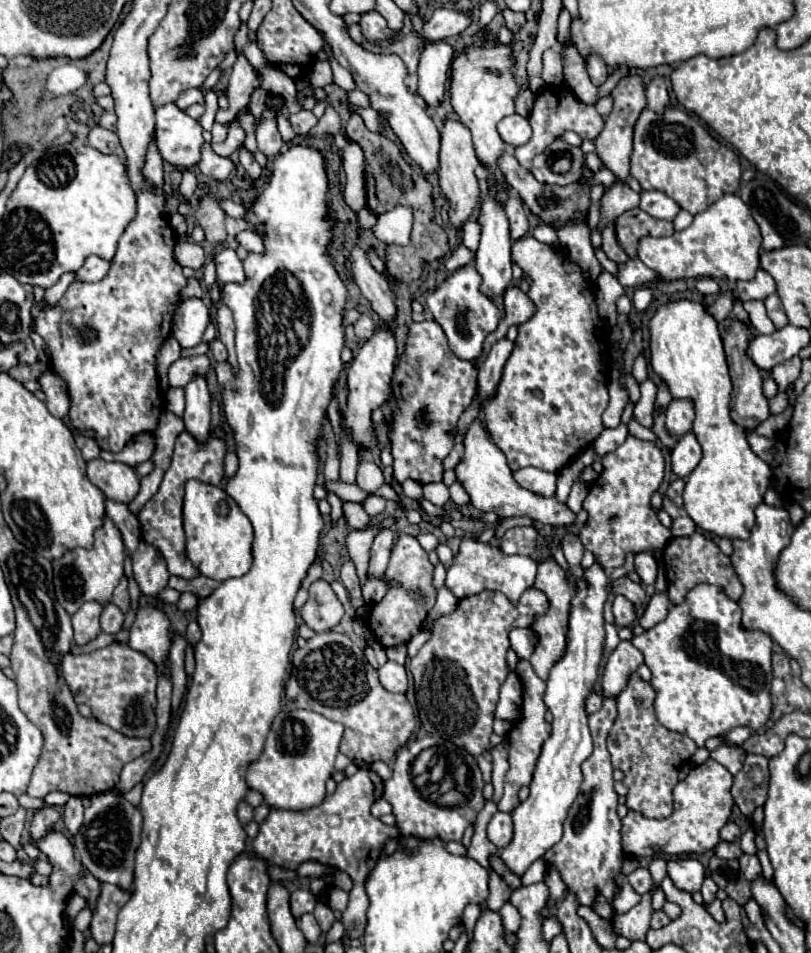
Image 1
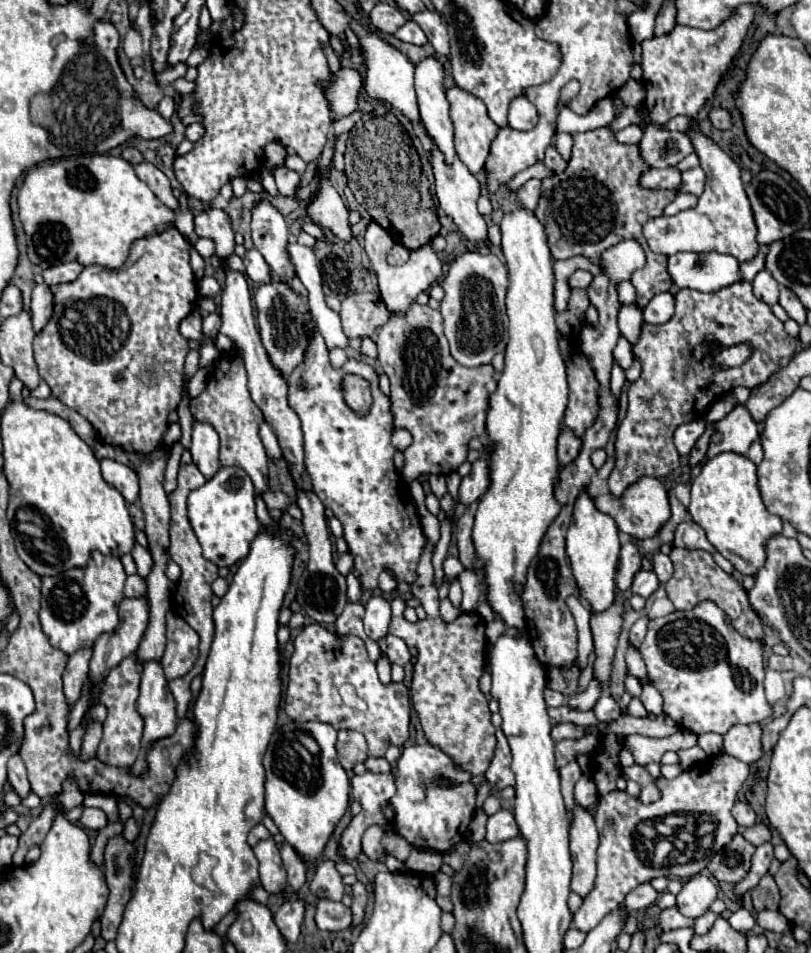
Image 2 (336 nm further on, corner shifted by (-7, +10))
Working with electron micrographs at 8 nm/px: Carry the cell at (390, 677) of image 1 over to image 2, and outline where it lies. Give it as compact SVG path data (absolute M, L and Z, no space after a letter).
M387 635L387 657L391 659L391 663L405 665L405 663L409 663L411 653L409 653L403 639L399 639L395 635Z

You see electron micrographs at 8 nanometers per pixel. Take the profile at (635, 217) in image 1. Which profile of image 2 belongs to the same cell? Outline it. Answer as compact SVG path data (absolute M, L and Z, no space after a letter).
M607 127L595 129L595 131L585 131L585 133L575 133L573 135L573 151L571 151L571 163L567 165L567 169L563 173L545 177L541 183L541 199L539 205L535 209L535 217L541 221L541 225L545 227L547 233L547 243L549 249L553 253L555 259L565 259L571 255L585 255L589 257L593 263L599 263L599 255L603 249L613 247L615 243L623 241L623 239L635 239L645 255L647 255L647 263L643 269L635 271L631 275L631 283L637 289L637 305L641 309L647 307L647 303L663 291L669 291L671 281L669 281L669 273L665 269L665 255L657 255L649 249L641 227L653 219L659 217L665 209L665 205L669 205L675 197L675 191L667 191L667 189L641 189L637 185L637 177L643 173L643 169L647 169L647 165L641 161L641 157L637 157L637 145L621 145L613 139L613 131L609 131Z

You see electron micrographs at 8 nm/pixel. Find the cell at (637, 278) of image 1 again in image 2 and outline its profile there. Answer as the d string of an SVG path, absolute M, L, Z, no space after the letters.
M675 253L669 257L667 271L677 287L697 291L717 291L741 279L739 261L721 253Z

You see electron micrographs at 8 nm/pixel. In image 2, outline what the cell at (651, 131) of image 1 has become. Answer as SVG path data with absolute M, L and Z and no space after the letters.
M711 109L709 119L715 129L731 129L731 115L725 109Z

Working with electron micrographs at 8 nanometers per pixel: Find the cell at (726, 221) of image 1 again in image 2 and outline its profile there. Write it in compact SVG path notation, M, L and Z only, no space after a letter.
M687 129L685 135L693 141L695 153L699 155L701 169L707 175L705 191L693 209L681 211L673 217L655 217L643 225L643 235L653 253L673 255L679 251L693 253L725 253L735 257L739 263L753 261L759 253L759 243L755 241L757 227L753 221L753 211L741 181L739 165L701 129Z

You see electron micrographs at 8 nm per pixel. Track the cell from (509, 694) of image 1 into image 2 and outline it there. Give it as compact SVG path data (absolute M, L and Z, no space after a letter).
M447 555L445 561L443 561L443 571L445 571L445 575L451 581L451 579L455 579L463 571L463 565L461 565L461 561L455 555Z

